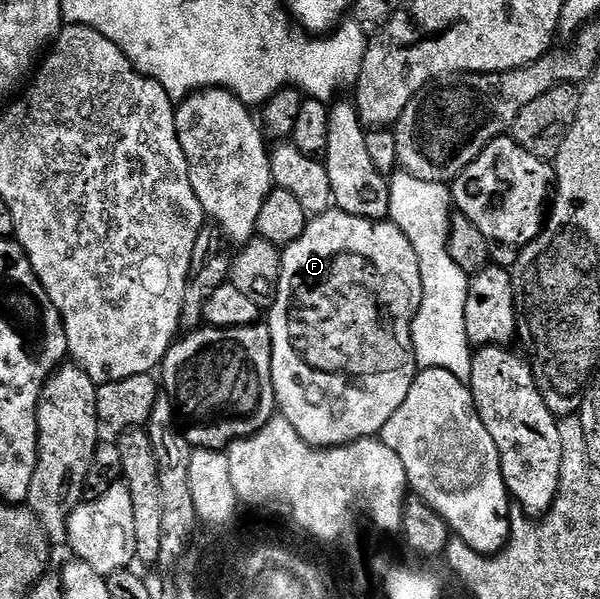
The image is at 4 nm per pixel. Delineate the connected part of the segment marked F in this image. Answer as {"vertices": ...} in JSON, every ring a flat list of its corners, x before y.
{"vertices":[[330,210,322,212,320,216,312,217,306,223,299,239,284,245,281,252,281,273,277,283,277,294,271,300,273,309,269,312,269,325,267,325,271,350,273,351,271,354,273,399,276,411,285,416,286,420,291,422,295,430,298,431,299,437,306,443,313,445,314,448,339,448,346,444,353,444,357,440,368,440,376,437,383,430,383,426,387,426,391,414,395,414,395,410,399,410,399,406,403,406,403,398,407,398,413,380,419,371,416,354,413,352,412,330,410,328,415,311,415,285,418,283,418,273,413,270,404,272,401,268,385,268,389,264,388,258,381,256,385,252,381,240,385,239,389,239,393,244,402,243,403,235,396,224,364,220,340,210]]}

